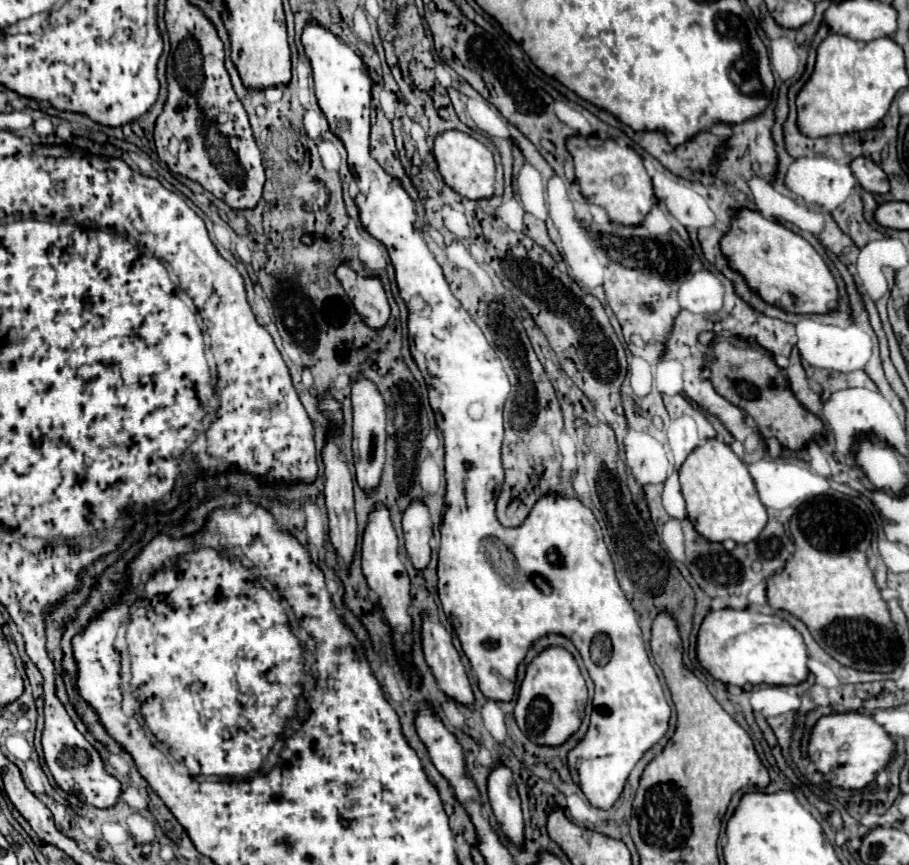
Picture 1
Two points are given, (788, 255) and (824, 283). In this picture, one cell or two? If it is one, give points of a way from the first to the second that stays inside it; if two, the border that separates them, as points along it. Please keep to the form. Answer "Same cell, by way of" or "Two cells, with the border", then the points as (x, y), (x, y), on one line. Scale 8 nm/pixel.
Same cell, by way of (789, 256)

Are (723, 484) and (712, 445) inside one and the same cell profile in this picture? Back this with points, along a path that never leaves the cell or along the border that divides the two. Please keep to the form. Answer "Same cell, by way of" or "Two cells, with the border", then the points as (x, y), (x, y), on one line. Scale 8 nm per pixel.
Same cell, by way of (722, 463)

